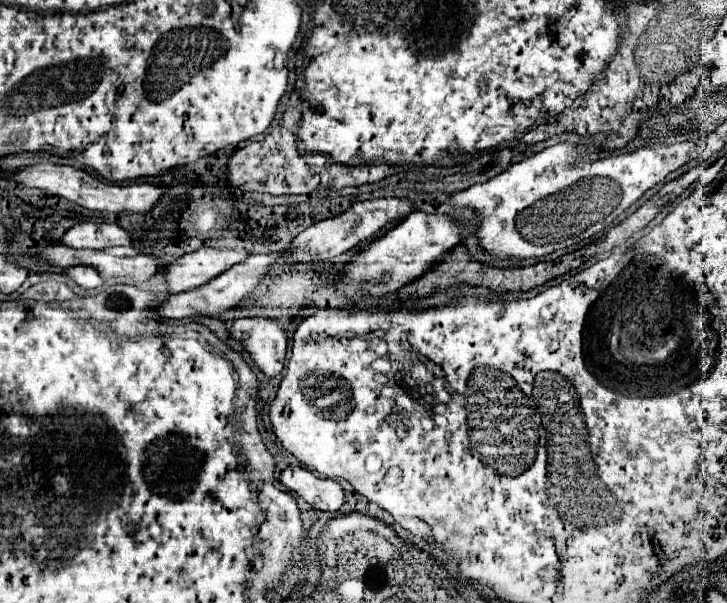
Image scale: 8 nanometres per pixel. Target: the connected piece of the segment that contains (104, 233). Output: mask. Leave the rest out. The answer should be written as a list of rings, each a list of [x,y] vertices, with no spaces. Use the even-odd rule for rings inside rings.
[[[77,223],[61,237],[61,243],[73,249],[105,249],[131,245],[131,237],[115,223]]]

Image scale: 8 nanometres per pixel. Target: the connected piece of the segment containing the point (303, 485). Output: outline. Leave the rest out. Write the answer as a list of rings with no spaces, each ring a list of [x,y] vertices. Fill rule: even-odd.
[[[287,467],[281,471],[279,481],[303,497],[313,509],[319,511],[337,511],[343,501],[343,489],[333,479],[319,479],[305,467]]]

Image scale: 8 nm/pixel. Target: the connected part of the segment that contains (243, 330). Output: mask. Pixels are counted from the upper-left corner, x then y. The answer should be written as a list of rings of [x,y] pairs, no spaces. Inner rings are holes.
[[[237,319],[231,325],[231,337],[243,343],[265,377],[277,377],[283,371],[287,337],[275,319]]]

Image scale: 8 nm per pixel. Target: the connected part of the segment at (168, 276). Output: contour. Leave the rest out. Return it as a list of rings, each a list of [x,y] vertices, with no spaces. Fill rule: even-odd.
[[[203,247],[199,251],[187,253],[167,267],[163,267],[167,293],[181,293],[199,285],[209,283],[235,263],[247,259],[247,251],[243,249],[209,249]]]

